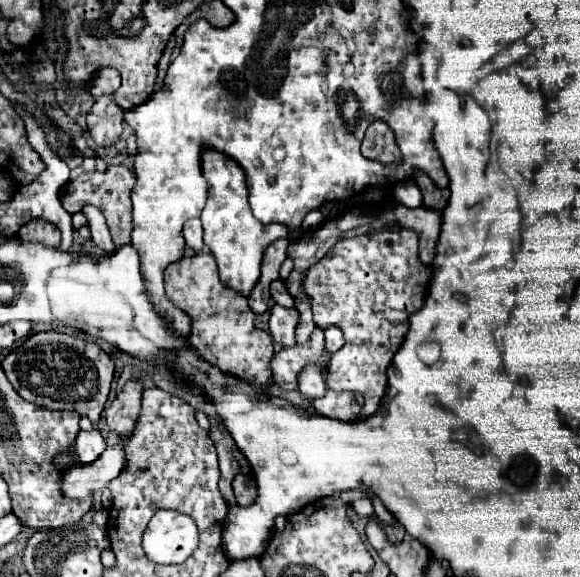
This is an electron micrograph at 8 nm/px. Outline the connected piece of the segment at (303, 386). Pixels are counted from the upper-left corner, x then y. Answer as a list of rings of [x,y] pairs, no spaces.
[[[310,363],[302,369],[302,373],[298,375],[298,391],[302,393],[304,399],[308,399],[310,403],[318,397],[324,397],[326,393],[326,386],[324,379],[322,379],[322,371],[324,367],[322,365],[316,365],[316,363]]]

